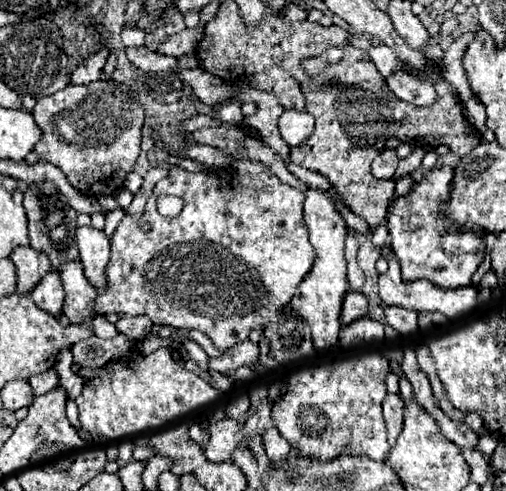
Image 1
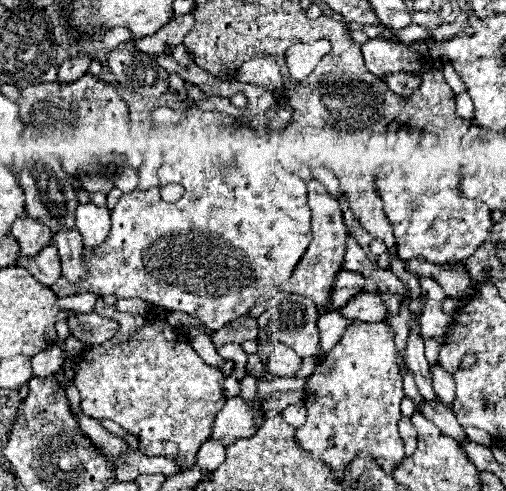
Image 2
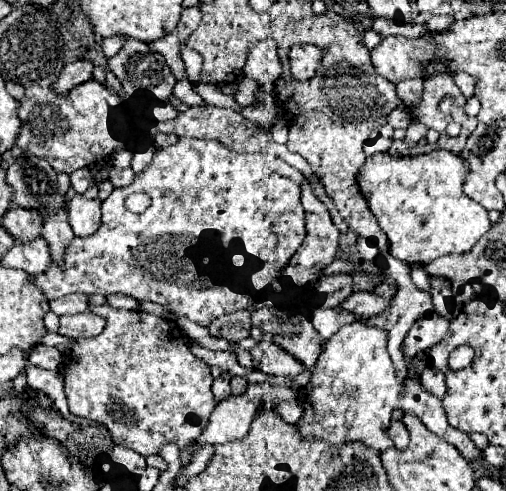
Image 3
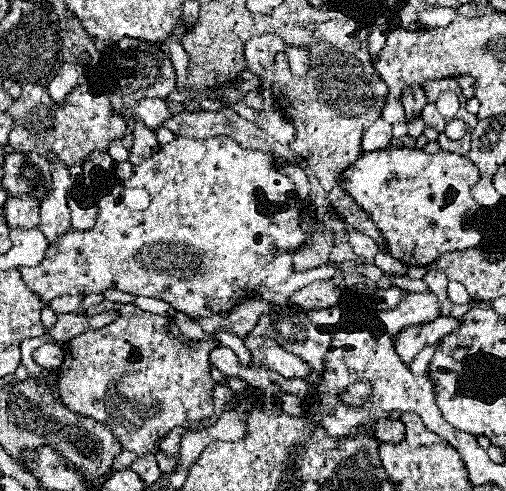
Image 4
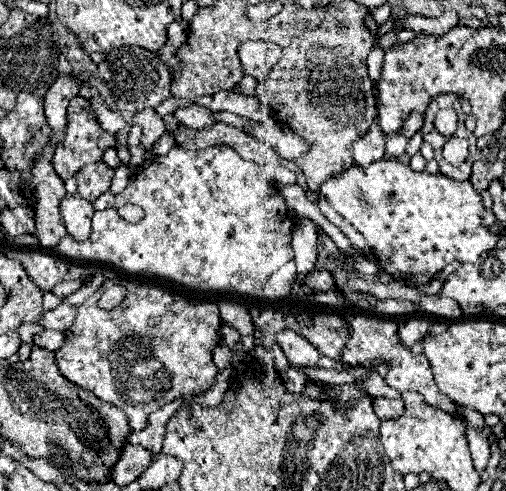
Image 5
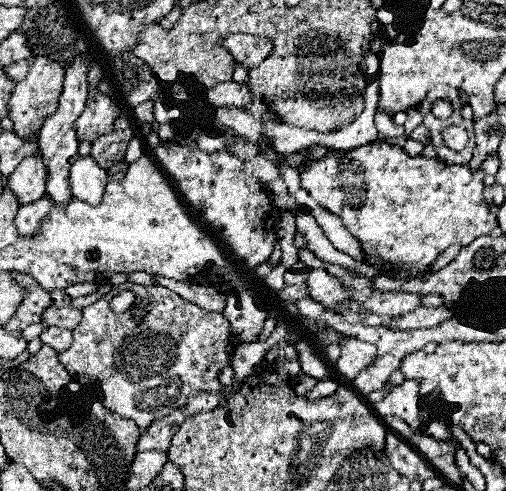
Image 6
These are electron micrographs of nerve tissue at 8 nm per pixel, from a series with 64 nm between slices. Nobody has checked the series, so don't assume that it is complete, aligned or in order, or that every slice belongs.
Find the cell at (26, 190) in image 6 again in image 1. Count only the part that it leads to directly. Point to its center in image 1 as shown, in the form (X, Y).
(31, 266)

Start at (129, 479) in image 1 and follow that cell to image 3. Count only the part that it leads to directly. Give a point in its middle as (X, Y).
(147, 478)

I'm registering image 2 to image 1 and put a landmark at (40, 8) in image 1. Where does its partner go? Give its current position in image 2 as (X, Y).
(30, 1)

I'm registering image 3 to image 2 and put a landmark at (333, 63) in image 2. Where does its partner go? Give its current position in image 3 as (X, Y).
(340, 63)

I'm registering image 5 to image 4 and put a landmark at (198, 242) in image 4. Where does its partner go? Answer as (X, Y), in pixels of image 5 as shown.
(194, 264)

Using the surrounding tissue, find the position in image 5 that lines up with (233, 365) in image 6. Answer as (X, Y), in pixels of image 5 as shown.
(223, 354)

